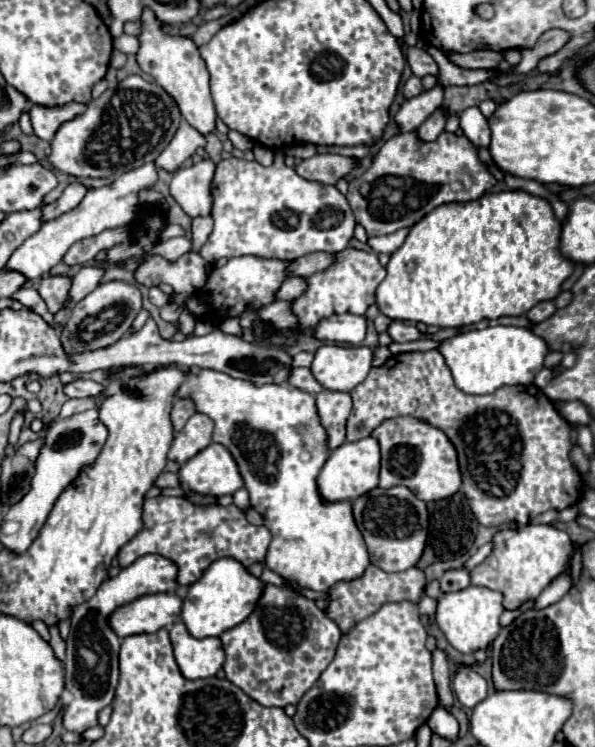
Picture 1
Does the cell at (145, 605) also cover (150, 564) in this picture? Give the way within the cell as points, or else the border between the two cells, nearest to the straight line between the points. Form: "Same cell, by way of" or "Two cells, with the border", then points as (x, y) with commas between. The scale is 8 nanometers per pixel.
Two cells, with the border (121, 639), (118, 638), (118, 635), (109, 625), (110, 614), (116, 608), (129, 604), (136, 600), (136, 598), (140, 598), (140, 596), (180, 592)

